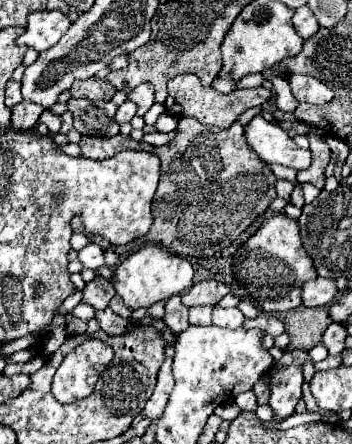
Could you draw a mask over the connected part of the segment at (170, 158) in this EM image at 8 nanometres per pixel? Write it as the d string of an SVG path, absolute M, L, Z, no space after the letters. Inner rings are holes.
M181 118L177 124L175 138L161 146L147 146L131 140L129 136L81 136L79 140L83 158L111 158L125 148L147 150L161 160L161 180L151 202L153 226L137 242L116 246L118 255L132 253L133 246L163 244L173 254L181 256L213 256L215 252L229 246L267 206L275 200L275 176L269 166L255 158L243 142L243 126L235 122L227 130L203 126L195 118Z

